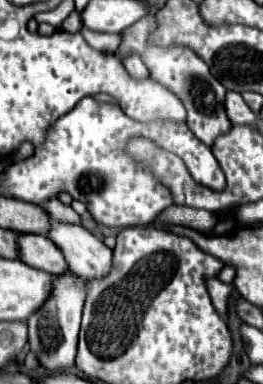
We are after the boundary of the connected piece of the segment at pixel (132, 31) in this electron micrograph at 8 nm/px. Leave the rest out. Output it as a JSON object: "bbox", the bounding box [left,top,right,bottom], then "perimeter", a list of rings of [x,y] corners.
{"bbox":[121,16,231,146],"perimeter":[[[145,16],[141,18],[137,24],[133,24],[131,28],[127,28],[121,34],[121,54],[127,54],[129,50],[137,50],[145,62],[145,66],[149,68],[149,74],[165,84],[171,92],[175,92],[179,96],[179,100],[185,104],[187,108],[187,124],[191,128],[191,132],[203,140],[207,146],[211,146],[221,134],[227,134],[231,130],[231,122],[225,114],[225,94],[227,90],[221,86],[219,80],[215,80],[207,68],[207,64],[189,48],[181,48],[181,46],[171,46],[171,48],[157,48],[157,46],[149,46],[147,44],[147,36],[149,32],[155,28],[155,18]]]}

